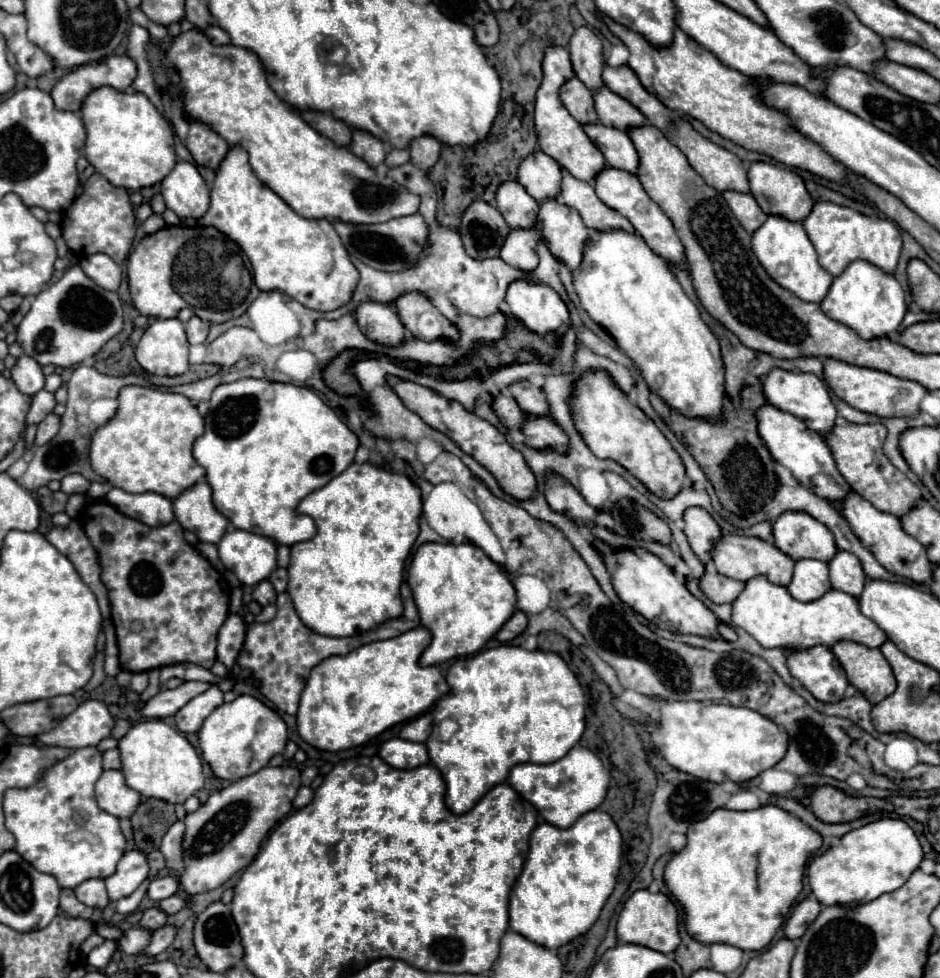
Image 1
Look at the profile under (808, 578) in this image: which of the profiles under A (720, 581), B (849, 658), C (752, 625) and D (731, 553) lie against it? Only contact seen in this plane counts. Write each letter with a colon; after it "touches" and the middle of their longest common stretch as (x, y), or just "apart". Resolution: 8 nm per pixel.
A: apart
B: apart
C: touches (806, 601)
D: touches (792, 575)

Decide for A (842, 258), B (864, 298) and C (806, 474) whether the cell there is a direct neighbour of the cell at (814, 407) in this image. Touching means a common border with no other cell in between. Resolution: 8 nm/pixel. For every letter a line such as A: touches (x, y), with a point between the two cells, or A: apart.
A: apart
B: apart
C: touches (797, 417)

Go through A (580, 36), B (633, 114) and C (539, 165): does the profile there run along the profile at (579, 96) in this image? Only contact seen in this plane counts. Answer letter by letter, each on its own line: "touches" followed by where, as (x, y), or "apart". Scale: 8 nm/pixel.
A: touches (584, 84)
B: touches (594, 108)
C: apart

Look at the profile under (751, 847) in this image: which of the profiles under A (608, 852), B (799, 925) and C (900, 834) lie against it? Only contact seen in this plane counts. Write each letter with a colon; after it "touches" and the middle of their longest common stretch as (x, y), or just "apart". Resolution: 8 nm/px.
A: apart
B: touches (788, 914)
C: touches (806, 865)

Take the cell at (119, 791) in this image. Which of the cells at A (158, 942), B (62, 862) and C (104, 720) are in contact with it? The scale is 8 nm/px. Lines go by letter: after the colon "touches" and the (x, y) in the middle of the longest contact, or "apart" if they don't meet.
A: apart
B: touches (97, 802)
C: apart

